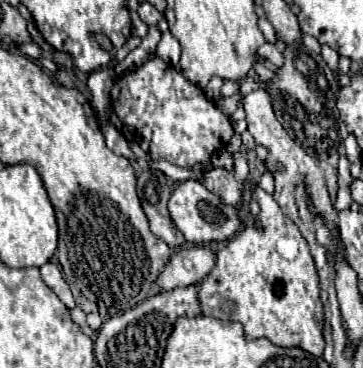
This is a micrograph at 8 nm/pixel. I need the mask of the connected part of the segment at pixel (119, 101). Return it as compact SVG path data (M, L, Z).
M151 57L133 73L118 77L111 89L111 103L129 131L149 141L153 159L167 159L183 169L209 161L213 153L227 147L235 133L229 117L197 85L159 57Z

